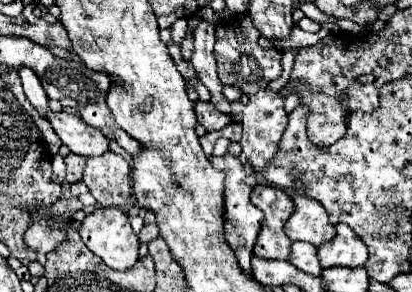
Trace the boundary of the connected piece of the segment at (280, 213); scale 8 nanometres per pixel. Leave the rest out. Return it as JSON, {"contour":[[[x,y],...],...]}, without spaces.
{"contour":[[[257,186],[251,194],[251,200],[265,212],[263,228],[253,250],[255,256],[265,260],[287,260],[291,240],[285,236],[285,224],[295,210],[291,196],[275,186]]]}

